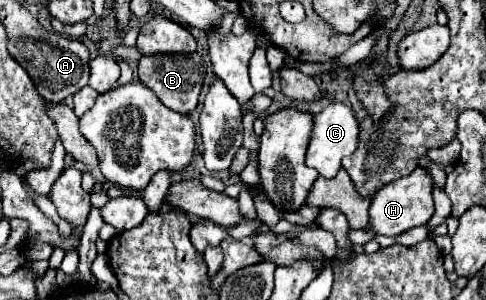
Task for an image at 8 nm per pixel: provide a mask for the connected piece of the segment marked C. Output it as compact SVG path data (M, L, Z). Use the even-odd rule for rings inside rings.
M328 104L320 114L314 116L314 128L310 134L308 150L306 150L306 166L312 166L318 170L324 178L334 178L340 170L342 158L350 156L358 146L358 122L352 114L352 110L346 104Z

